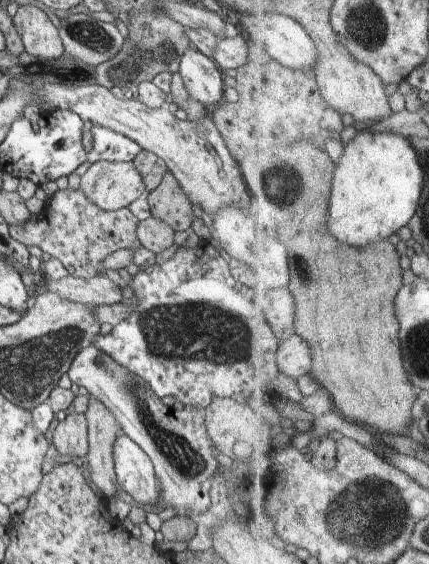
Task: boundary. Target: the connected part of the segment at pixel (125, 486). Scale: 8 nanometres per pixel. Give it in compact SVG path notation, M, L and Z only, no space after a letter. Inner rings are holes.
M127 435L117 436L113 446L117 482L134 506L158 506L161 486L151 458Z

